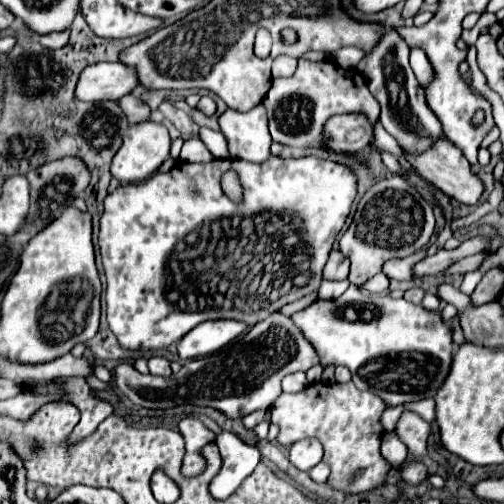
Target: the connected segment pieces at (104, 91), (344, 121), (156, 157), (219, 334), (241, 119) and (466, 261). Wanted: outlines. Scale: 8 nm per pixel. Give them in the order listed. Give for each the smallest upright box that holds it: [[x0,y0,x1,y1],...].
[[77,63,139,101],[325,113,375,151],[111,121,169,183],[177,319,247,361],[219,105,273,163],[449,253,489,273]]

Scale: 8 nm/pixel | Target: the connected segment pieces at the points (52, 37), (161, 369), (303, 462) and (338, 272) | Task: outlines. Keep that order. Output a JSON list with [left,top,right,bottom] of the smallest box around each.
[[39,29,71,49],[149,357,173,377],[289,439,323,471],[323,245,349,279]]

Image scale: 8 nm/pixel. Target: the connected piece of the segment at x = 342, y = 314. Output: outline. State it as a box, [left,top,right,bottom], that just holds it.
[293,285,455,405]

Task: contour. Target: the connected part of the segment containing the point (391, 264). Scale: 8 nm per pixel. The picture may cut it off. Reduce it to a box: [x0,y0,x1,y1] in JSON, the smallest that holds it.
[383,253,421,281]

